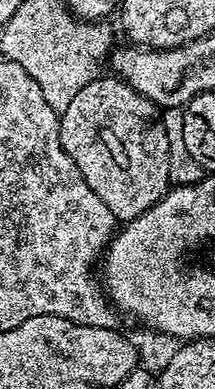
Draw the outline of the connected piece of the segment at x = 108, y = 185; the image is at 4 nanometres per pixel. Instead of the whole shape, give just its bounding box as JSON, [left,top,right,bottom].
[60,77,170,221]

